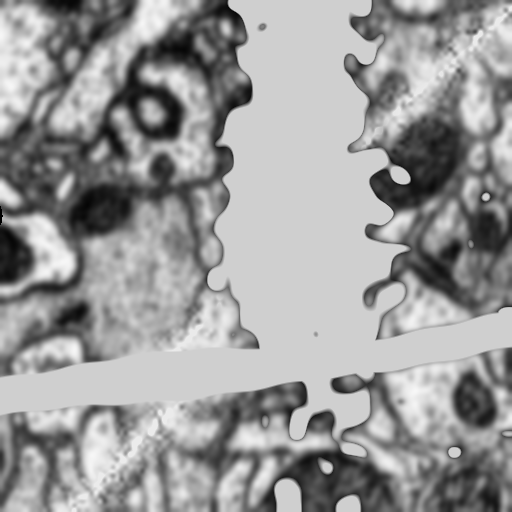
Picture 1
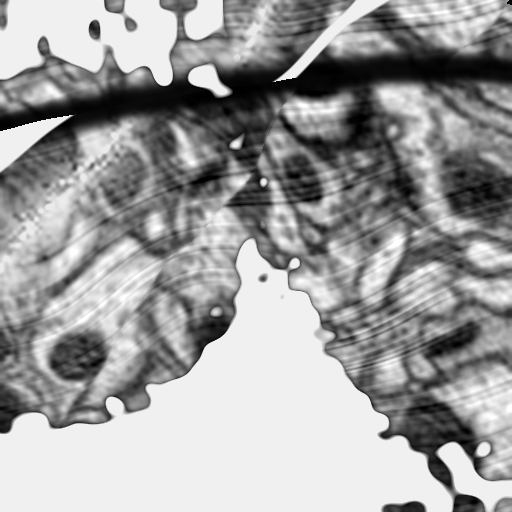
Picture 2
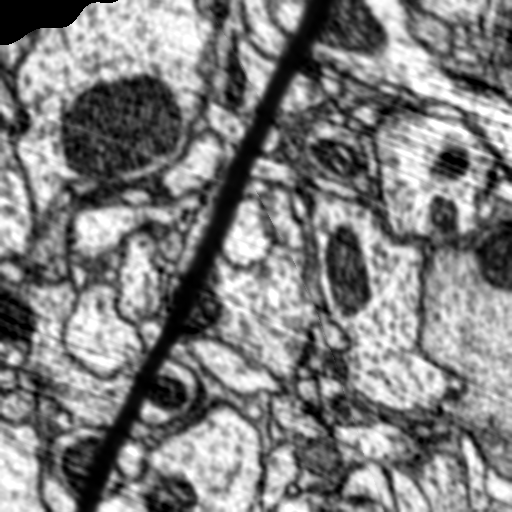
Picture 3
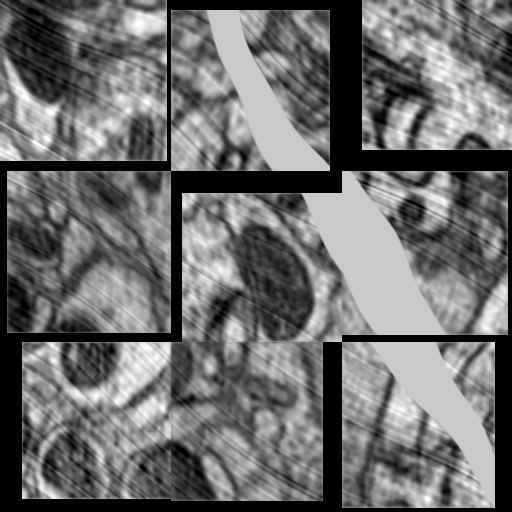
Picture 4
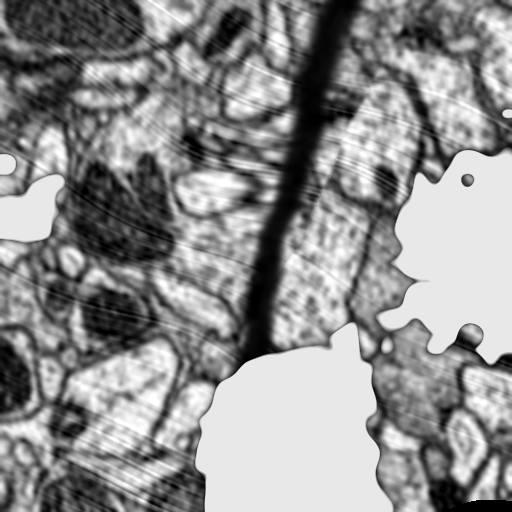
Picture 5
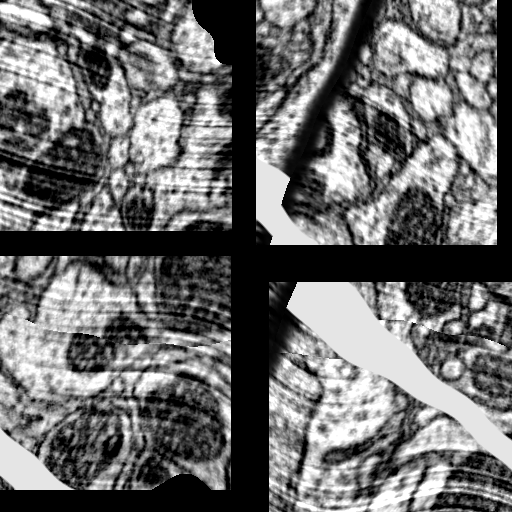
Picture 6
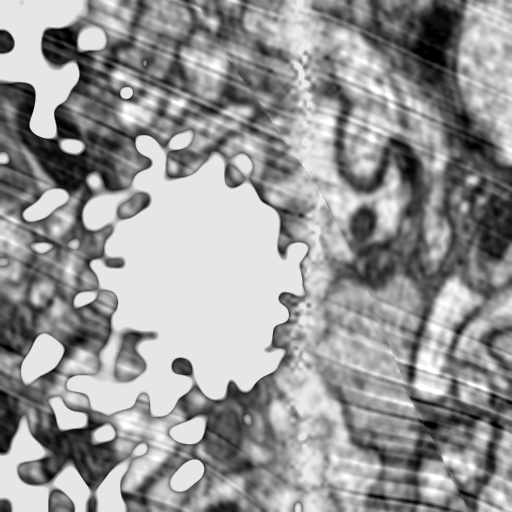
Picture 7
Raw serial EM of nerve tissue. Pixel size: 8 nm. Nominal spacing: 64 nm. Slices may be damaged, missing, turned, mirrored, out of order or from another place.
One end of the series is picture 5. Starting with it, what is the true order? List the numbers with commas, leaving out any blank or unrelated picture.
5, 3, 1, 6, 2, 4, 7

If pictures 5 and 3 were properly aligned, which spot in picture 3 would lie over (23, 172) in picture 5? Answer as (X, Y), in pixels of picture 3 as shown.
(112, 302)

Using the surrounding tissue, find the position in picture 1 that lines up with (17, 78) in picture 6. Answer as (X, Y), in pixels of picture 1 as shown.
(395, 60)

